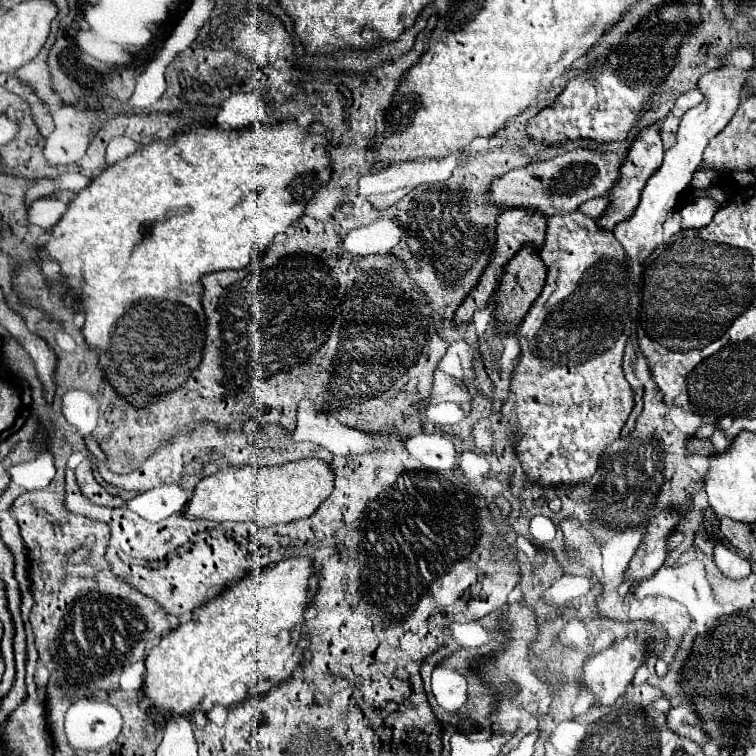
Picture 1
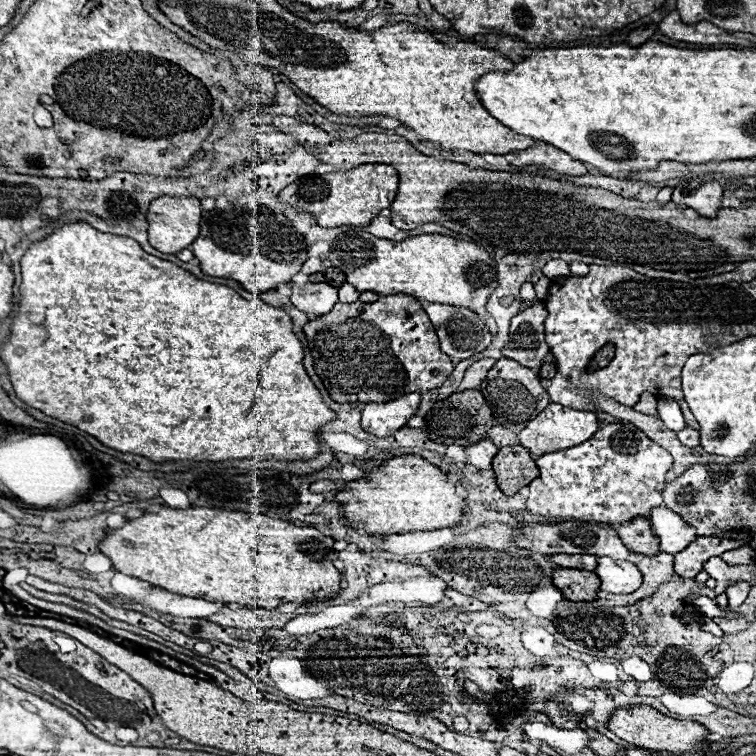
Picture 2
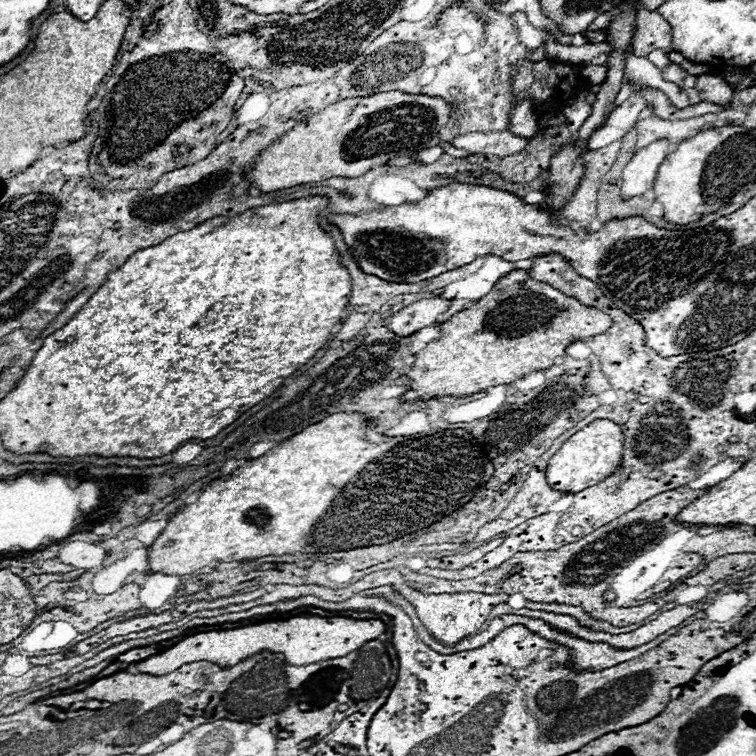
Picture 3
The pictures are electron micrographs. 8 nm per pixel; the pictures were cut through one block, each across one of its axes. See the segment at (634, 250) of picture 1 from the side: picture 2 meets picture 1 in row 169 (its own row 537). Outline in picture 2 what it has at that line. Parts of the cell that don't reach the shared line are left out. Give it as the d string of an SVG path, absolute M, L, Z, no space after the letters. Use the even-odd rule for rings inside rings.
M654 508L650 514L650 524L660 538L660 550L668 554L682 552L698 538L696 528L690 528L690 524L668 508Z

